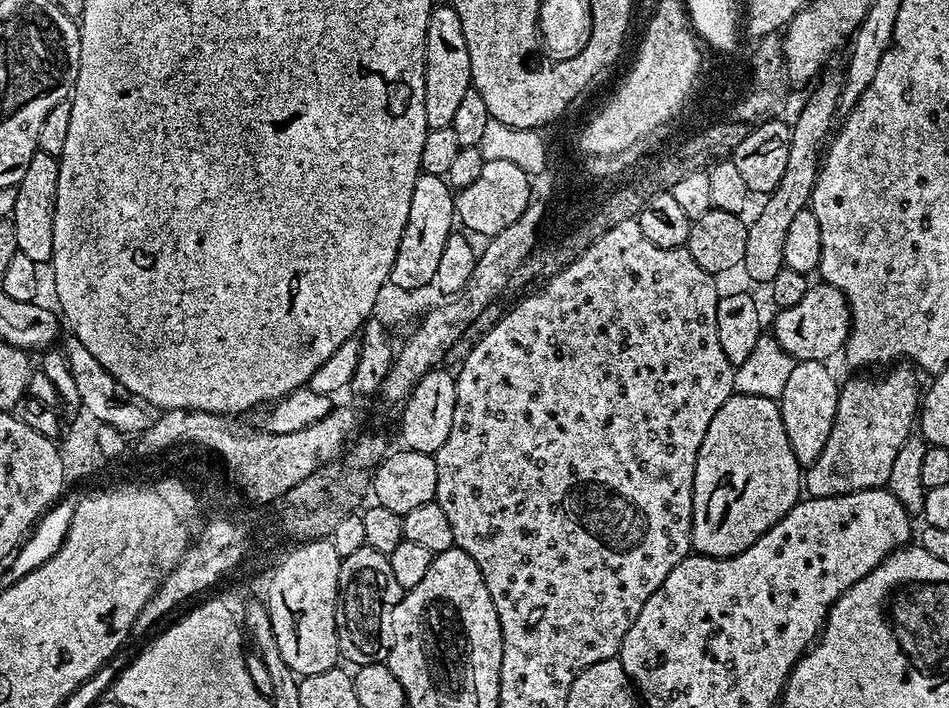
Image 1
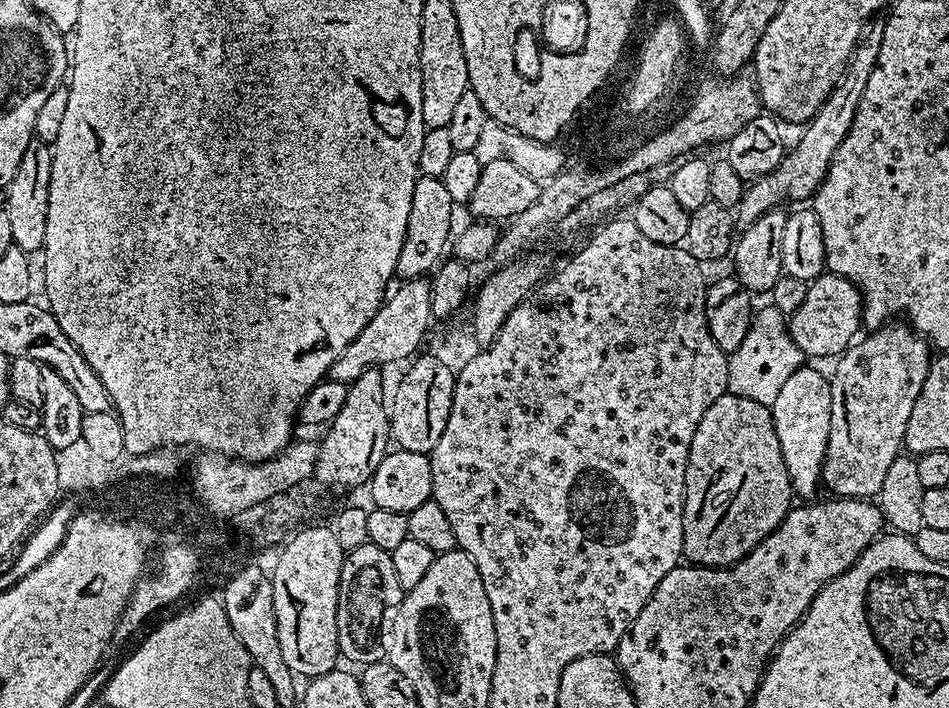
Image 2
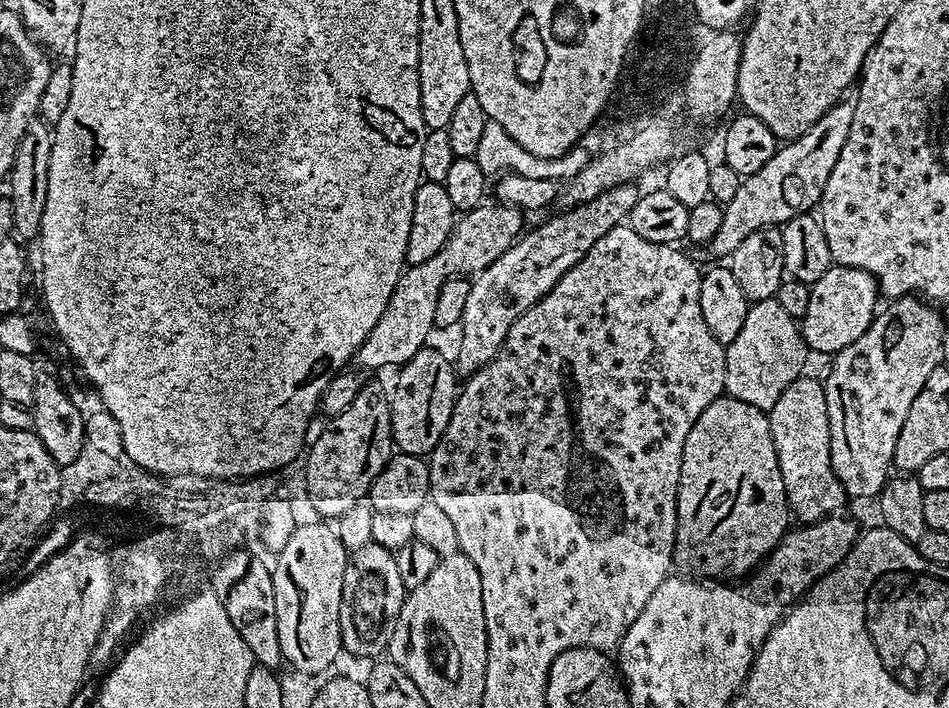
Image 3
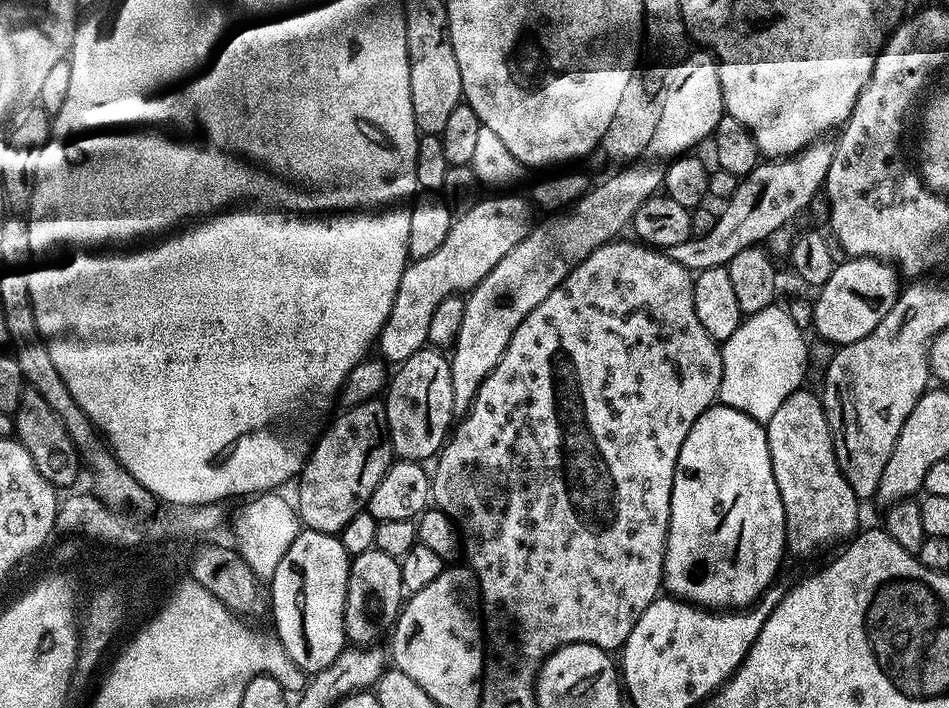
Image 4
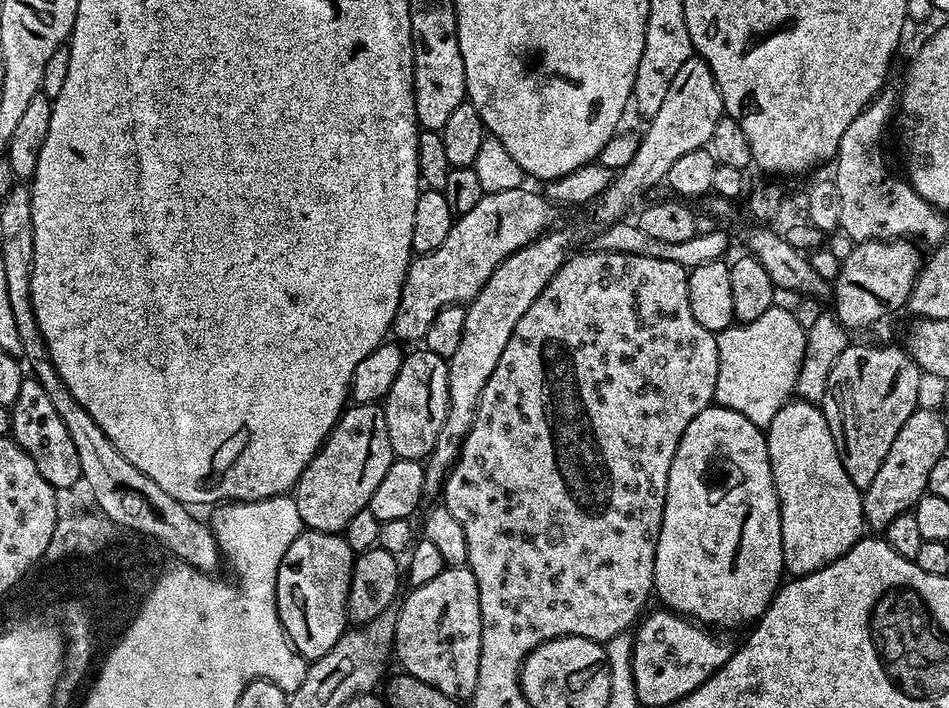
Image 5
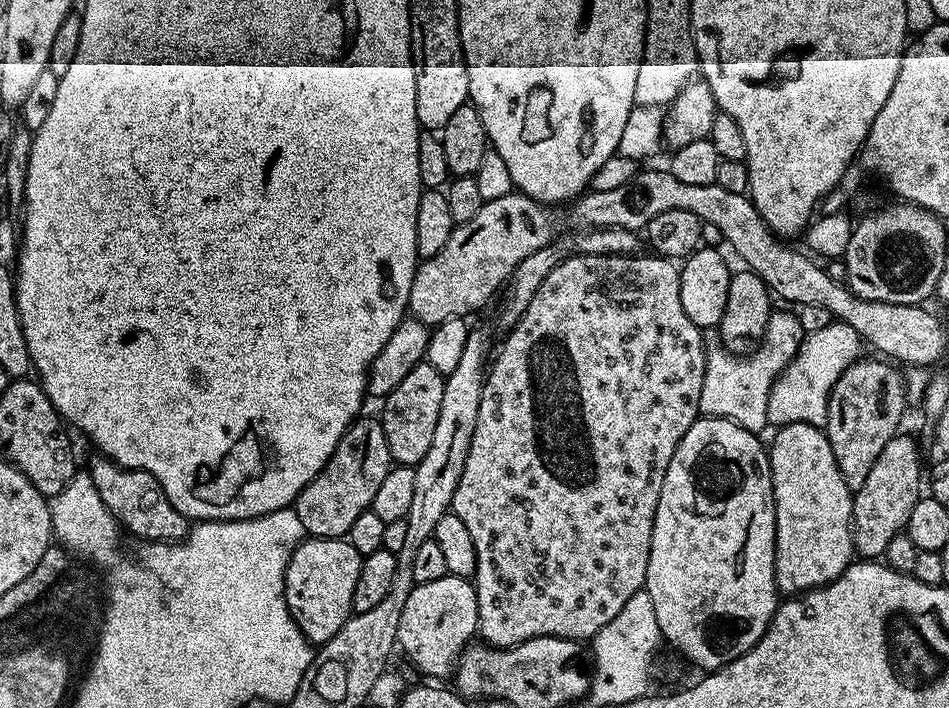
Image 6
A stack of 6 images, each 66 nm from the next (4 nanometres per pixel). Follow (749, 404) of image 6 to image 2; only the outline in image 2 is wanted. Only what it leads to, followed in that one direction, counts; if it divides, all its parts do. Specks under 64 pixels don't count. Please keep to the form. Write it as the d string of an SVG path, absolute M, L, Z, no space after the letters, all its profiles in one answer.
M766 304L753 315L750 330L747 331L742 345L738 346L738 350L732 352L728 359L728 376L727 386L731 395L738 397L750 398L758 402L760 405L771 407L774 399L778 398L778 393L782 390L783 383L794 374L798 368L803 367L806 357L804 352L794 342L788 333L788 323L785 316L771 304Z

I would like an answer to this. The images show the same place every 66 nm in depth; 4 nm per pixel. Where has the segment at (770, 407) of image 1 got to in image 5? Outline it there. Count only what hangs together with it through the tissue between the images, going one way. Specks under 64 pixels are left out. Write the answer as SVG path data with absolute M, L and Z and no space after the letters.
M710 406L686 426L686 434L682 434L682 442L678 442L678 450L674 454L674 462L670 462L670 478L666 482L666 502L662 514L662 526L656 539L654 554L654 574L652 587L655 595L665 609L671 610L685 618L691 618L704 626L716 628L740 628L743 624L755 625L760 615L767 610L768 604L781 587L780 575L785 575L784 555L782 554L782 522L780 521L780 499L774 486L772 467L768 457L768 437L761 428L750 422L749 418L736 413L732 409Z

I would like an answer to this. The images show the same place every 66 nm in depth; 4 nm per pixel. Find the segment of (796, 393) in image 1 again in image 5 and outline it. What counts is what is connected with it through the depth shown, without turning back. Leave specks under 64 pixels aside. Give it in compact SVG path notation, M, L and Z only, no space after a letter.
M799 398L785 402L766 429L768 457L780 499L782 554L793 577L808 576L846 554L866 532L864 498L840 461L823 411Z

